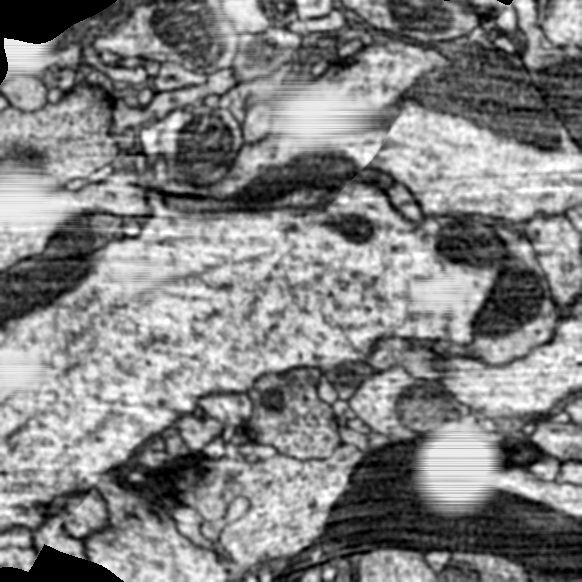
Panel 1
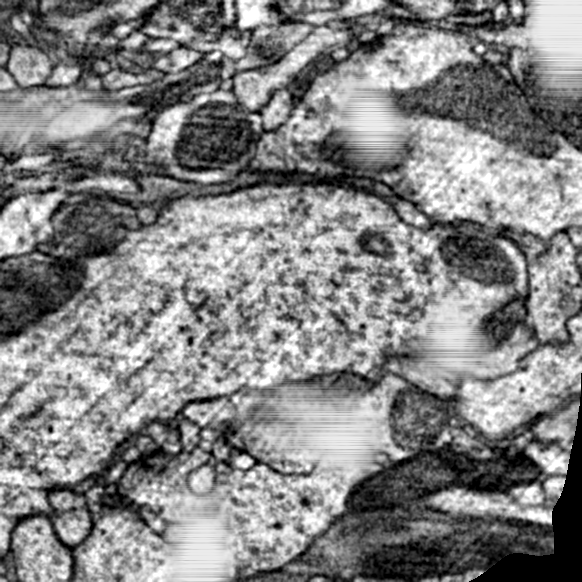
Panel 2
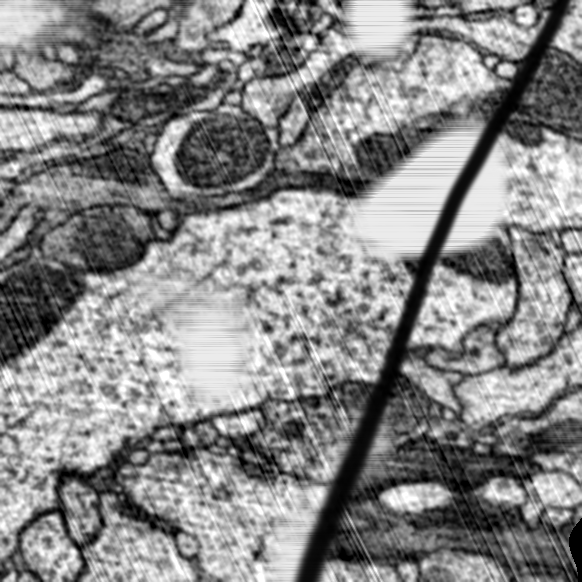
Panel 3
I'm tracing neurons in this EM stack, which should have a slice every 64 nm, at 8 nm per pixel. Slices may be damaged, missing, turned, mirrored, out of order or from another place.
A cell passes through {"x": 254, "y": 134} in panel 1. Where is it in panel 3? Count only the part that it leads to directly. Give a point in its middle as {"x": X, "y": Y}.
{"x": 292, "y": 125}

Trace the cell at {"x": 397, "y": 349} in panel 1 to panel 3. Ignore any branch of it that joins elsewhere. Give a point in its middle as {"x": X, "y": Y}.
{"x": 437, "y": 384}

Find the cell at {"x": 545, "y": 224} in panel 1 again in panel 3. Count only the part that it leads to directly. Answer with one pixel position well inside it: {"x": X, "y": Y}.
{"x": 545, "y": 296}

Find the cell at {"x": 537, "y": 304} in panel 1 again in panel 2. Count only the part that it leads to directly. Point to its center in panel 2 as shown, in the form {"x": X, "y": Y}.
{"x": 496, "y": 349}

